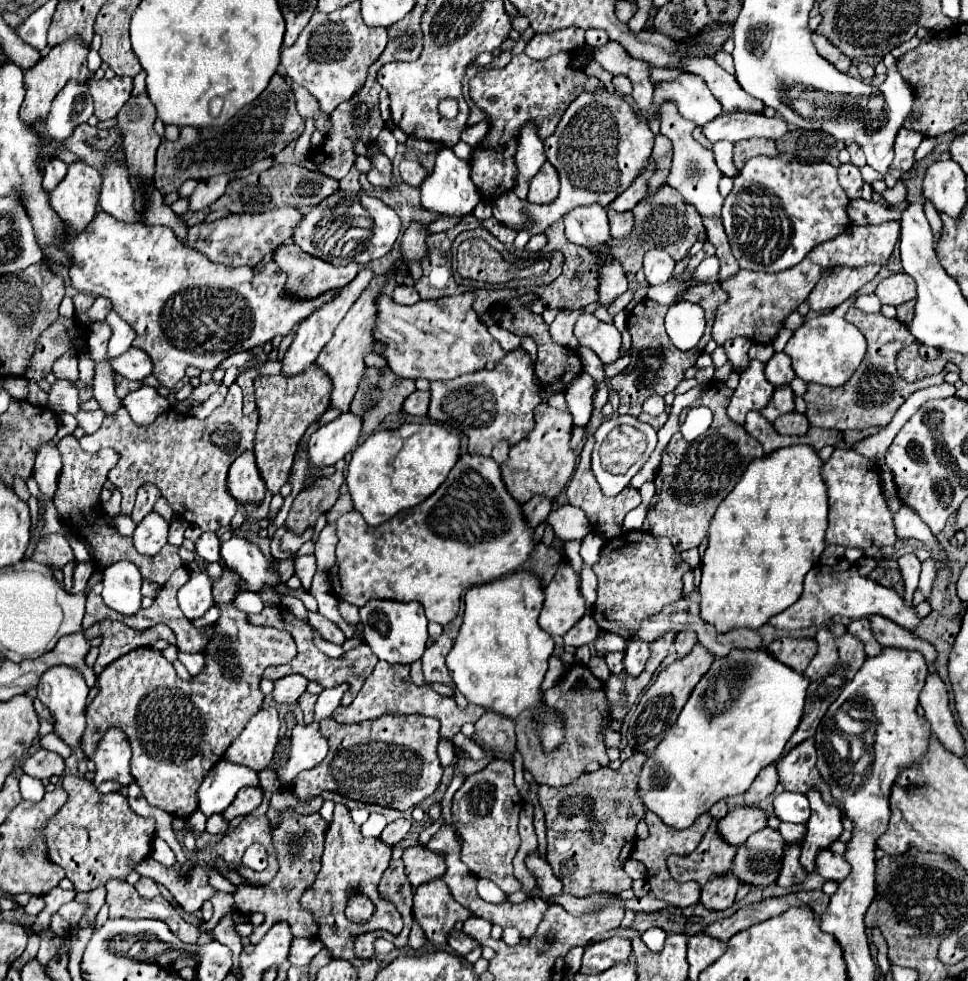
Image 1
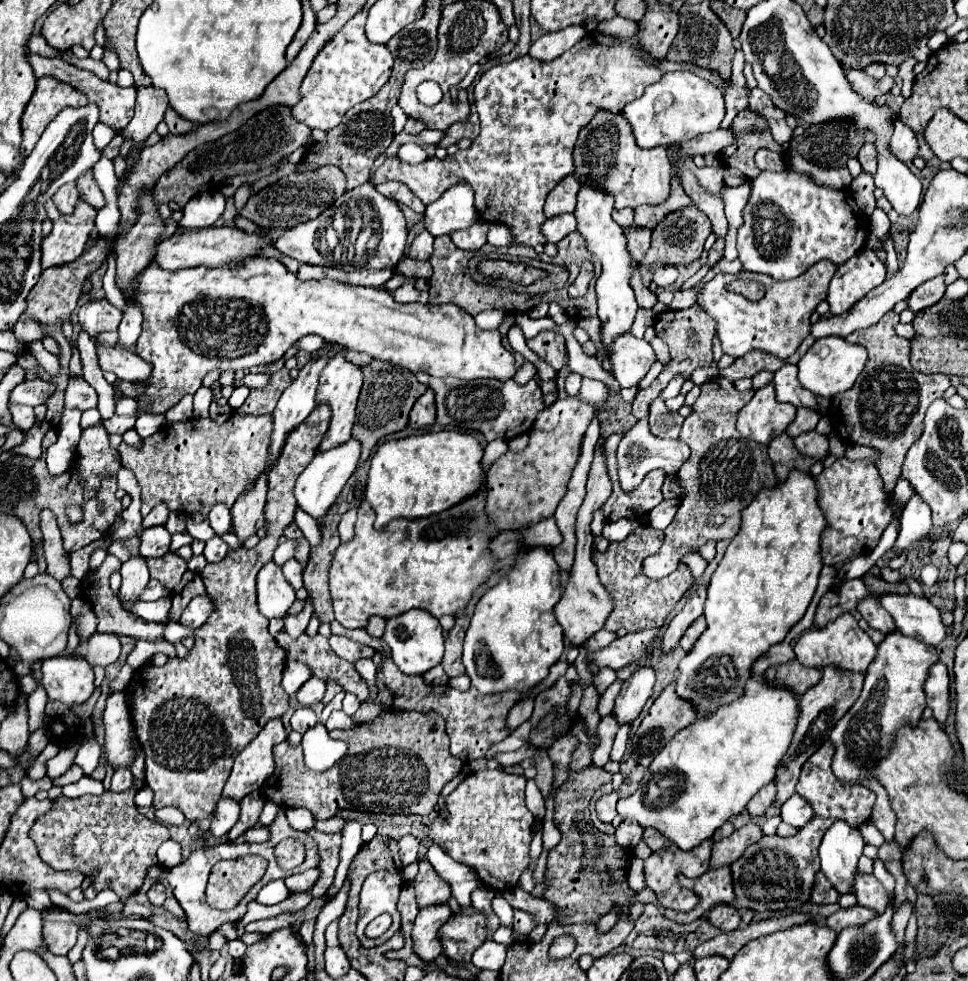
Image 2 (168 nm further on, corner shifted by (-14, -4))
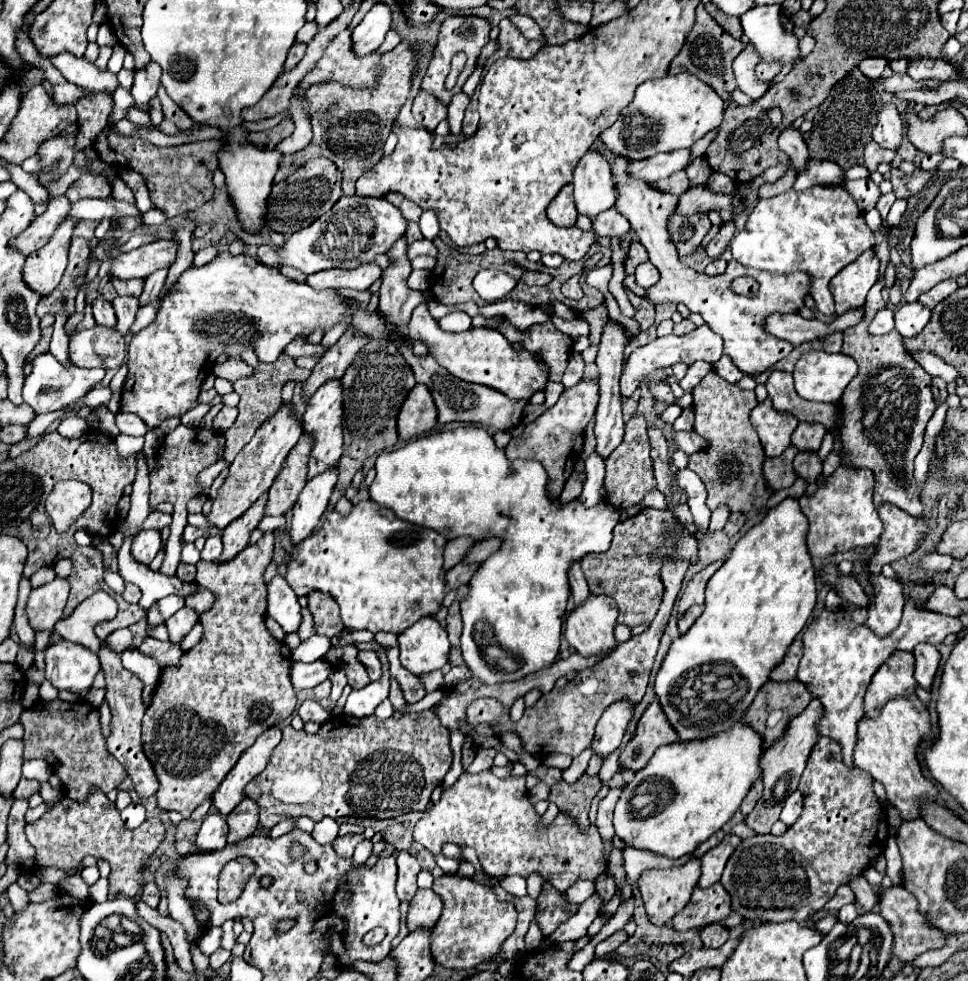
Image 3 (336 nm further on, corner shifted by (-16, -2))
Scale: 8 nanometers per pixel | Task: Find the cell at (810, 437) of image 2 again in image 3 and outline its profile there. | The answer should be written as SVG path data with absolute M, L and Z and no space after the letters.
M798 453L794 459L794 473L804 479L806 483L814 483L818 479L818 475L822 473L822 463L818 459L816 453Z

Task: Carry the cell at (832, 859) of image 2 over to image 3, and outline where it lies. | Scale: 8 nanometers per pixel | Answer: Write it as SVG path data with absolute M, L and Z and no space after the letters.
M864 877L860 879L852 879L850 883L854 895L856 895L856 901L860 907L864 907L864 911L874 911L876 905L878 905L878 889L874 889Z

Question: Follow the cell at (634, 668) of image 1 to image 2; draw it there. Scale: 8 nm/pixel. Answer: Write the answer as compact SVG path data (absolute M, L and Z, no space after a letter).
M650 665L640 667L638 671L634 671L630 675L630 679L624 681L622 691L616 699L616 707L612 711L616 715L616 719L620 721L620 725L630 723L640 715L642 707L646 705L646 701L652 695L654 683L656 683L656 673Z

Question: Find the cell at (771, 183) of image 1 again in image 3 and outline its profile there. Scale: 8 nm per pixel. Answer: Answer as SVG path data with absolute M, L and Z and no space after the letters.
M810 187L806 191L786 191L778 197L760 199L744 229L730 241L732 257L752 269L774 273L802 271L812 277L810 297L824 315L834 315L834 299L828 289L830 279L850 265L860 253L874 247L874 233L864 221L864 213L844 187Z

